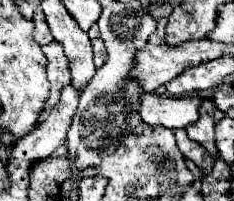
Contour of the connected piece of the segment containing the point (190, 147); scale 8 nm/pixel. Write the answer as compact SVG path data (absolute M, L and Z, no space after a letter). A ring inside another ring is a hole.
M175 130L175 138L177 138L177 146L183 152L183 156L193 160L203 174L209 174L213 168L213 158L205 152L205 148L201 148L197 142L193 142L185 130Z

